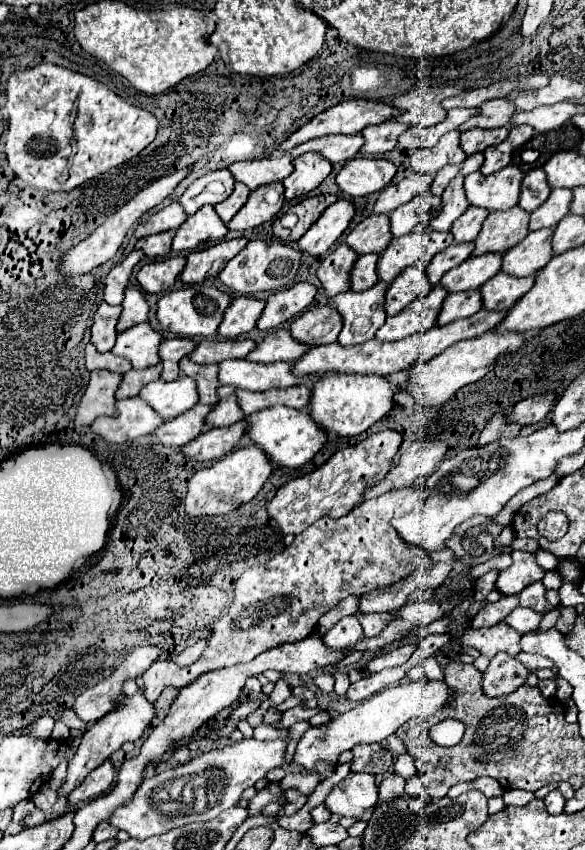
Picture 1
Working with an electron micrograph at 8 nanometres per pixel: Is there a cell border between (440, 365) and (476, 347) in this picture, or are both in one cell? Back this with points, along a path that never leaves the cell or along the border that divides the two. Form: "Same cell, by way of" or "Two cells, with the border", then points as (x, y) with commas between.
Same cell, by way of (472, 356)

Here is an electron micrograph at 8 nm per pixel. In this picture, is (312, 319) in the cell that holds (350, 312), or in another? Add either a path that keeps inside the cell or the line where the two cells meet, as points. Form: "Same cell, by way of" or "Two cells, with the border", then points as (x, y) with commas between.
Two cells, with the border (328, 305), (331, 305), (336, 310), (336, 313), (339, 313), (341, 315), (343, 327), (341, 333), (339, 334), (338, 341)

